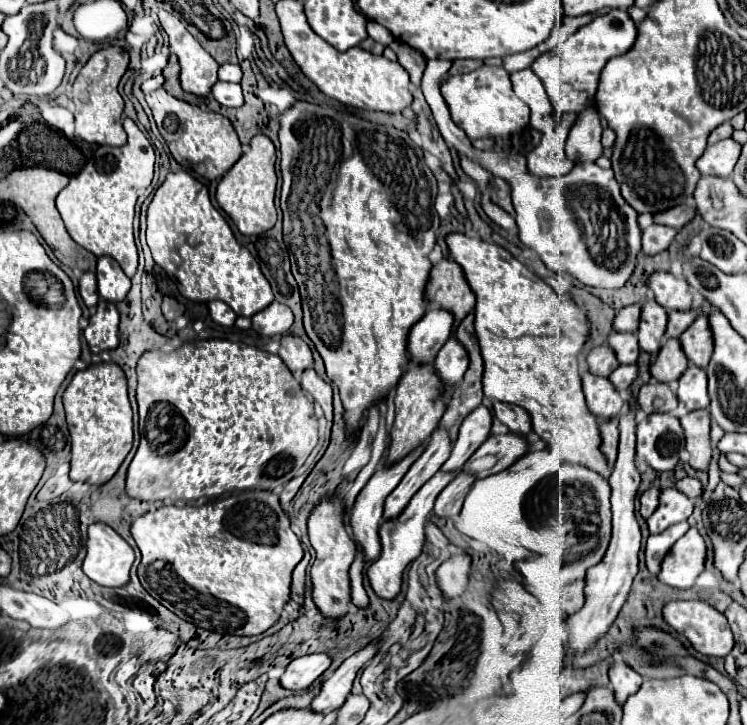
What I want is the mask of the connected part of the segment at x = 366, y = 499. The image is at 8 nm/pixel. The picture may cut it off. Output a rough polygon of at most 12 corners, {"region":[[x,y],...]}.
{"region":[[427,444],[383,466],[359,492],[351,510],[367,562],[381,552],[383,502]]}

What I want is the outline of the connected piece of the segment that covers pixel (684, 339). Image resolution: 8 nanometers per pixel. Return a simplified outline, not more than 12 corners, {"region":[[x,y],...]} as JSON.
{"region":[[701,314],[681,336],[691,364],[711,360],[711,326]]}

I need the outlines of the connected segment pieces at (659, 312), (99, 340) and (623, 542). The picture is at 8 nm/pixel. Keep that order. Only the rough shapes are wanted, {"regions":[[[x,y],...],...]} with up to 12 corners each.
{"regions":[[[655,300],[643,306],[641,350],[655,356],[665,336],[667,310]],[[99,300],[83,336],[93,354],[119,344],[119,312]],[[635,400],[619,416],[609,478],[613,536],[569,616],[567,654],[589,652],[615,622],[637,574]]]}

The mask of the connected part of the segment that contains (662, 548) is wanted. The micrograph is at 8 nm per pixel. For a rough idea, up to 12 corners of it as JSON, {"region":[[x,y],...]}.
{"region":[[689,522],[669,526],[659,536],[649,536],[645,560],[651,574],[667,550],[689,530]]}

